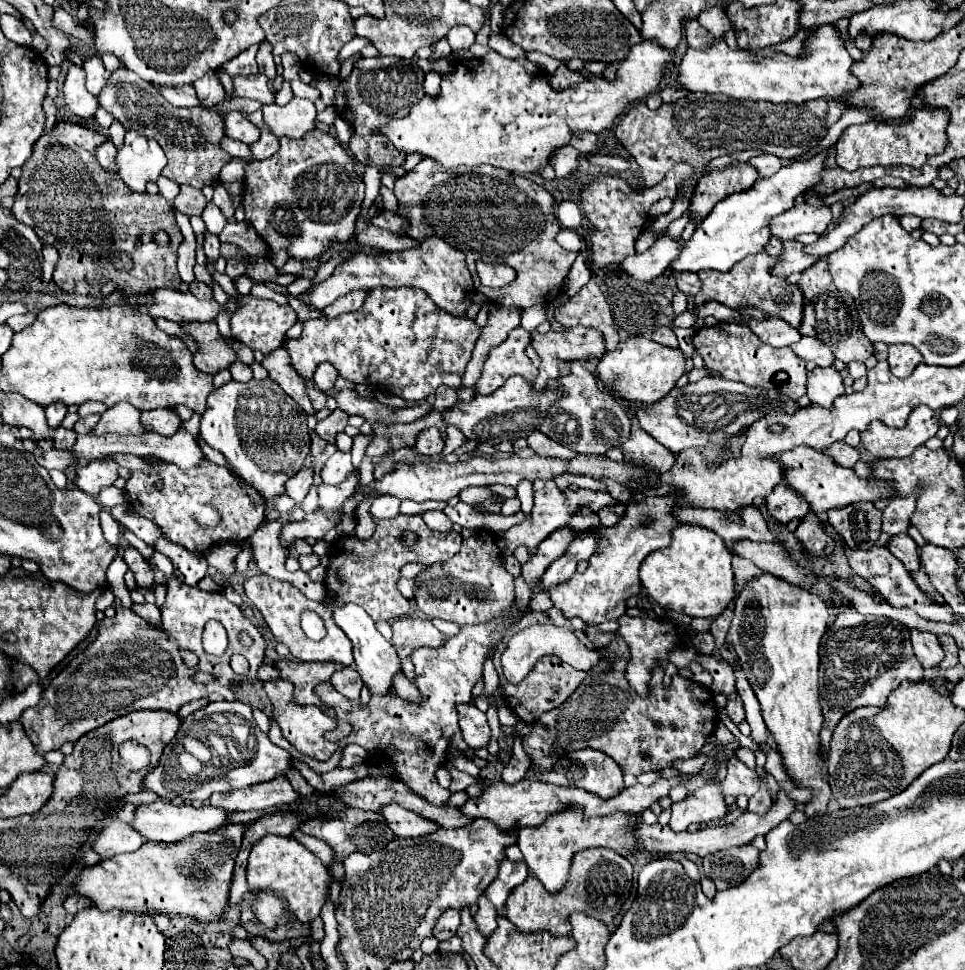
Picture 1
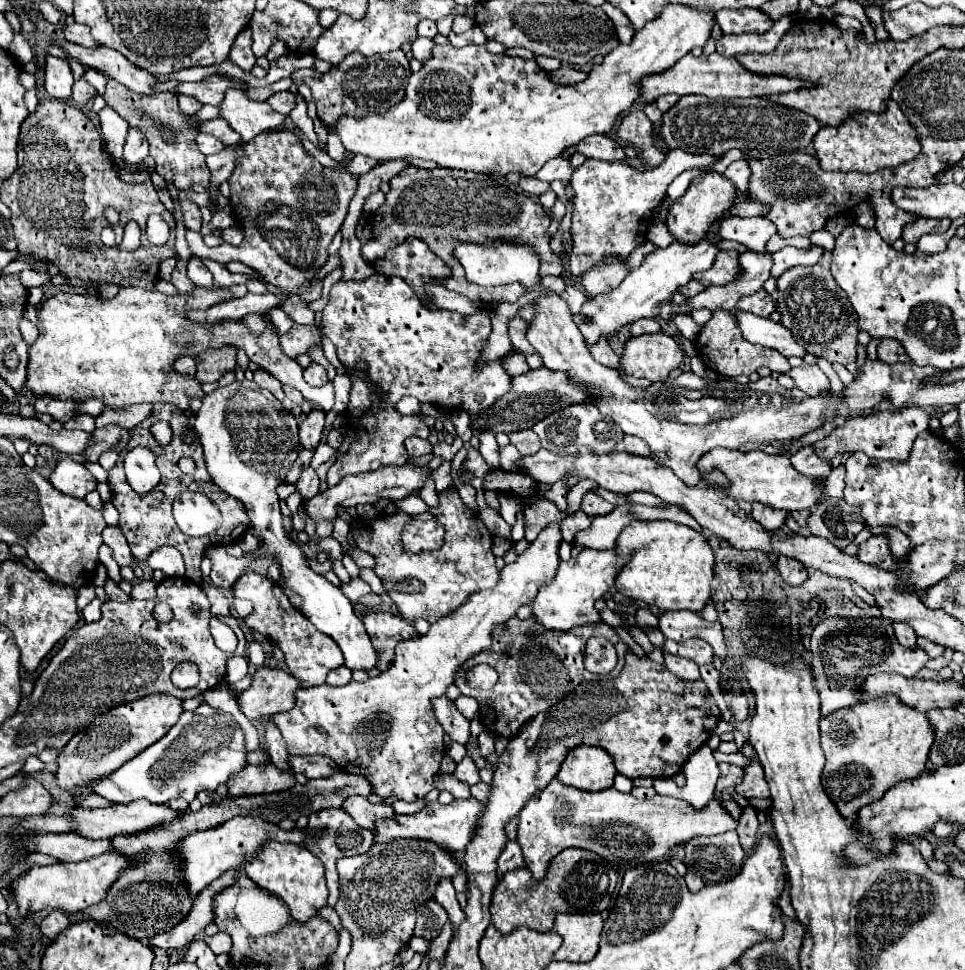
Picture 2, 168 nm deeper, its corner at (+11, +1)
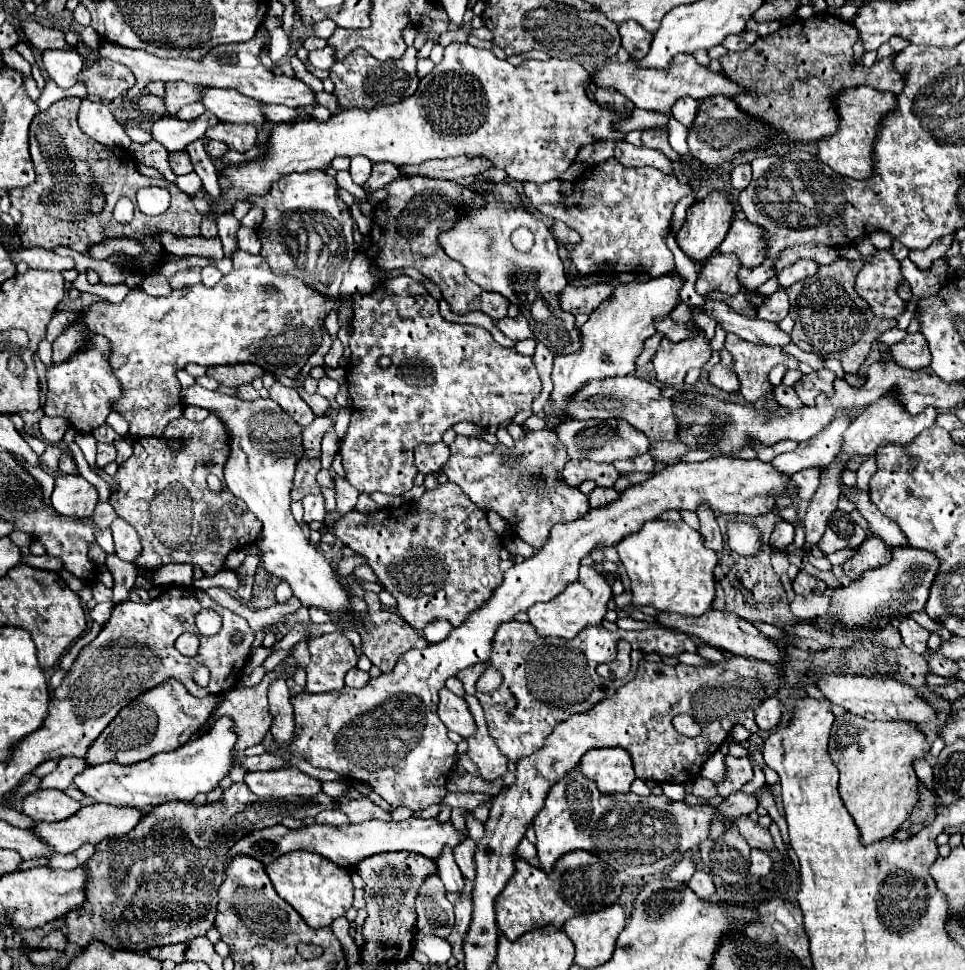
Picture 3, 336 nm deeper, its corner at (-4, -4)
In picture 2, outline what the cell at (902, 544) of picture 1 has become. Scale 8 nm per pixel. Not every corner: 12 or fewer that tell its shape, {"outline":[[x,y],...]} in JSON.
{"outline":[[871,536],[857,550],[857,558],[883,570],[895,570],[897,562],[889,540]]}

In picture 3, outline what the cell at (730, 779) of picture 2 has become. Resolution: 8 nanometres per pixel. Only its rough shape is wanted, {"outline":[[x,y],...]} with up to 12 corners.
{"outline":[[728,755],[728,779],[718,793],[728,797],[752,781],[754,771],[748,757]]}

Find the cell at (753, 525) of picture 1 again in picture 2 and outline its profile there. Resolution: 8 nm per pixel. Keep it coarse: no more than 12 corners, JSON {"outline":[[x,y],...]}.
{"outline":[[625,504],[577,534],[575,546],[613,550],[633,520],[673,520],[699,528],[677,506]]}

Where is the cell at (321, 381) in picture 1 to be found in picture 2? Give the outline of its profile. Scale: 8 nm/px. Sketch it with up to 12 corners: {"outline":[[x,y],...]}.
{"outline":[[311,364],[303,370],[309,386],[329,382],[325,368]]}

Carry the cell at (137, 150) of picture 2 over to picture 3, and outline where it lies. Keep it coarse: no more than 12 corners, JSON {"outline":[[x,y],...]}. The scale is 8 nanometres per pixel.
{"outline":[[210,111],[200,119],[164,117],[150,135],[168,153],[184,151],[204,137],[218,119]]}

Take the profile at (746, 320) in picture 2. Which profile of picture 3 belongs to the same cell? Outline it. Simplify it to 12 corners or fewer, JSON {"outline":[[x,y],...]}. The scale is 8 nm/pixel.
{"outline":[[706,301],[704,309],[750,343],[786,347],[790,333],[778,323],[752,319],[726,303]]}

